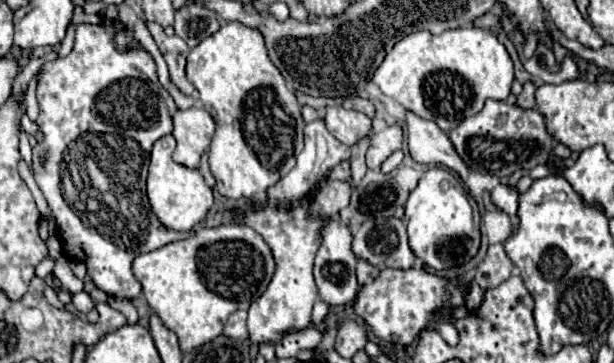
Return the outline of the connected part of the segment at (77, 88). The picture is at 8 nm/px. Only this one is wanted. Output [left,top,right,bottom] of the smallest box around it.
[32,21,192,299]

